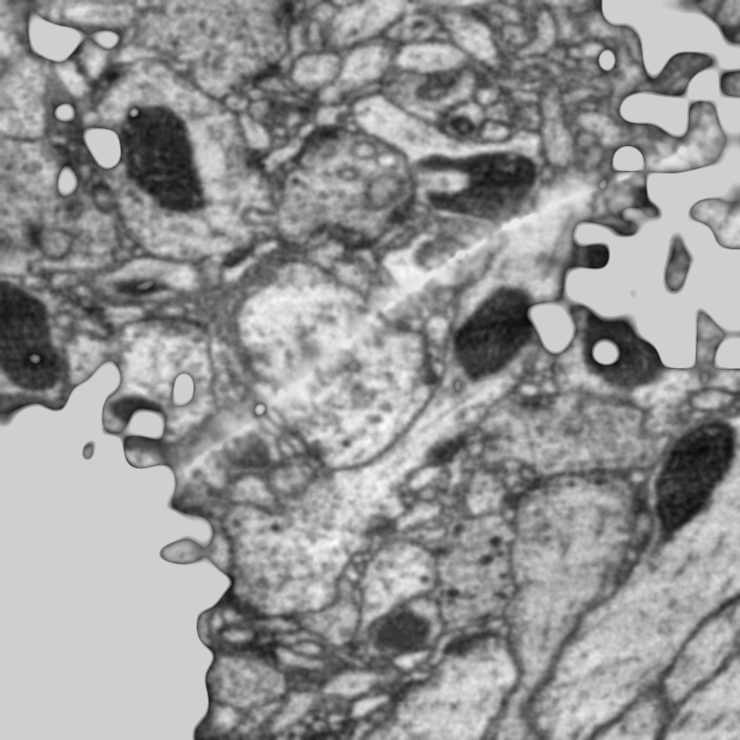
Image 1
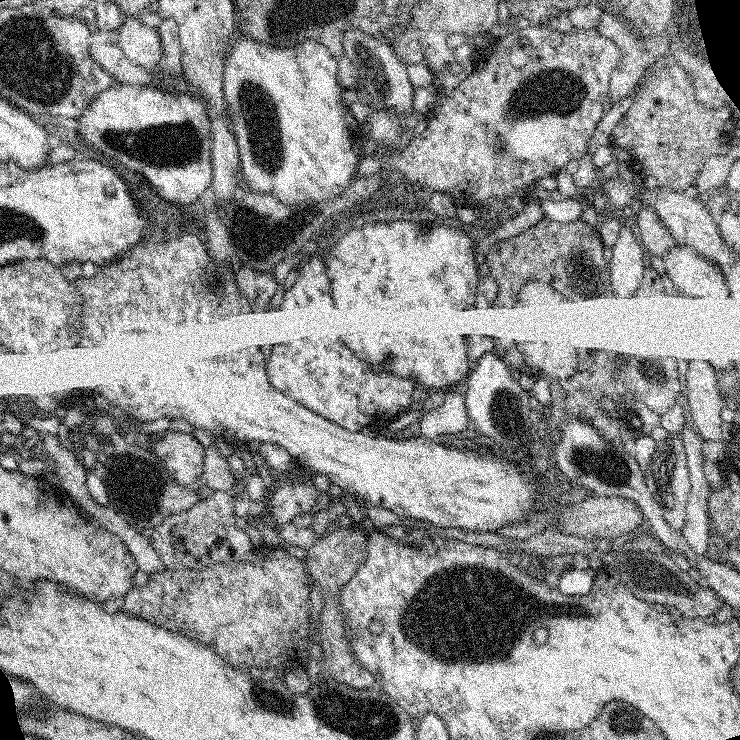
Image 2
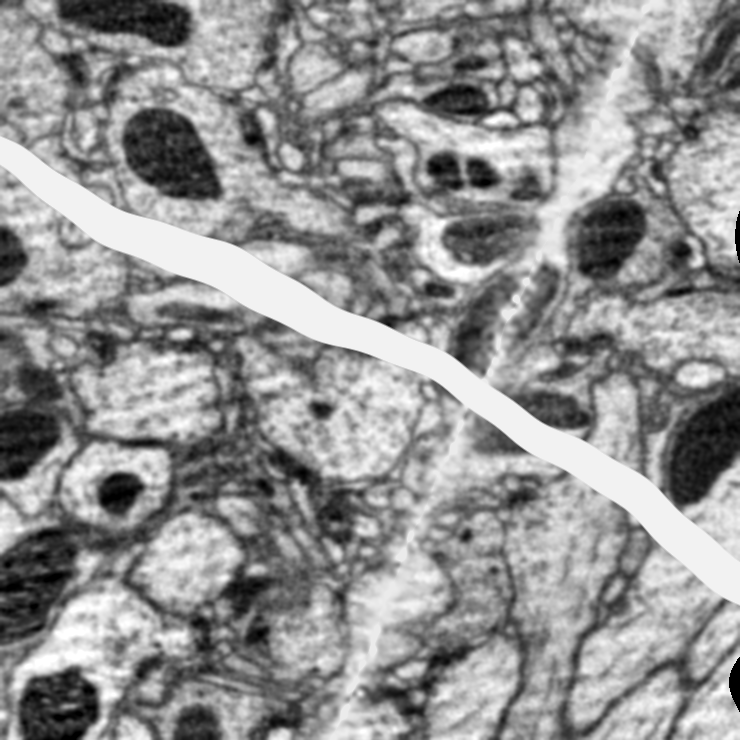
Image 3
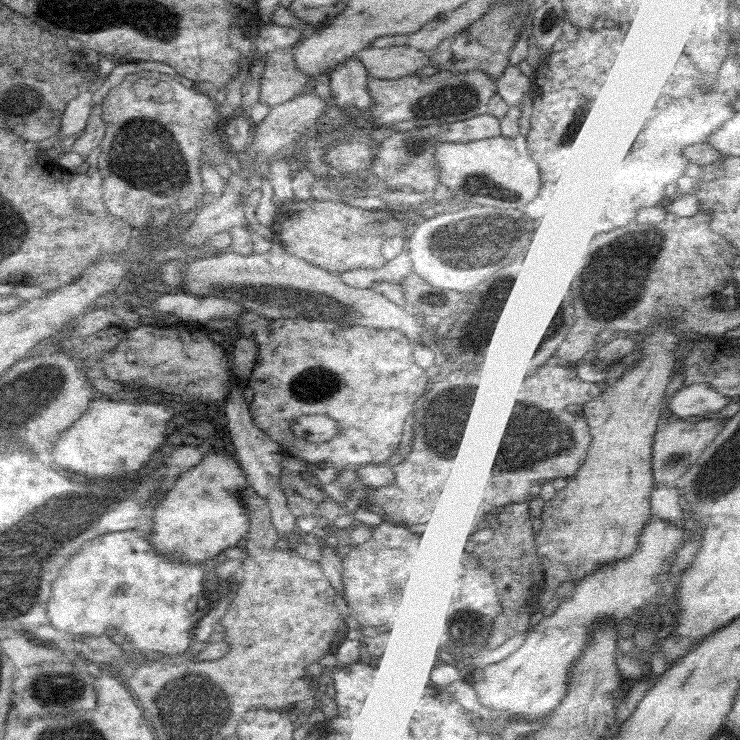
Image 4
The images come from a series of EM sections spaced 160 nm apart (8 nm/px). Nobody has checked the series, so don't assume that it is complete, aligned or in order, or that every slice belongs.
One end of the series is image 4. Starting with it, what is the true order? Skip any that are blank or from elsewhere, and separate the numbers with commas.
4, 3, 1, 2

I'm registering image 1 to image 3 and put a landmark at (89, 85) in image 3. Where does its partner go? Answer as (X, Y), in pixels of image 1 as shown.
(80, 91)

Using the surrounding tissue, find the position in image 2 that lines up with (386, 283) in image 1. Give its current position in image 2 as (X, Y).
(467, 376)

